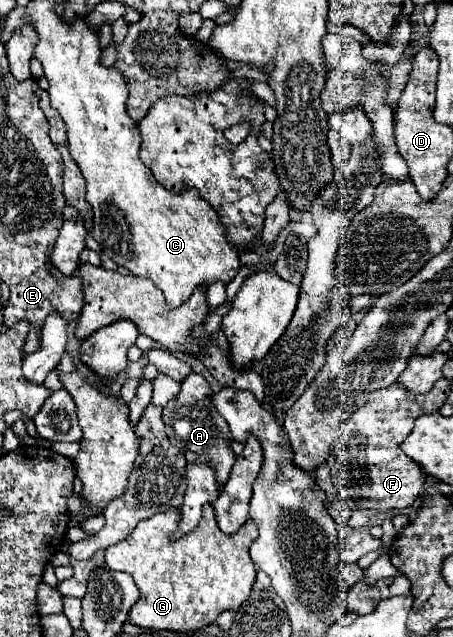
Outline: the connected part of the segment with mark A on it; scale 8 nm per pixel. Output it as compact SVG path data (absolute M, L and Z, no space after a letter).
M192 372L184 382L180 392L176 394L176 398L172 398L164 410L162 410L162 420L166 426L166 434L168 440L180 448L182 456L186 458L186 462L192 464L212 464L214 472L216 472L216 482L220 484L220 488L228 482L230 476L230 468L236 460L230 442L232 442L232 434L230 428L226 424L226 420L218 414L216 406L210 400L210 386L208 382Z

